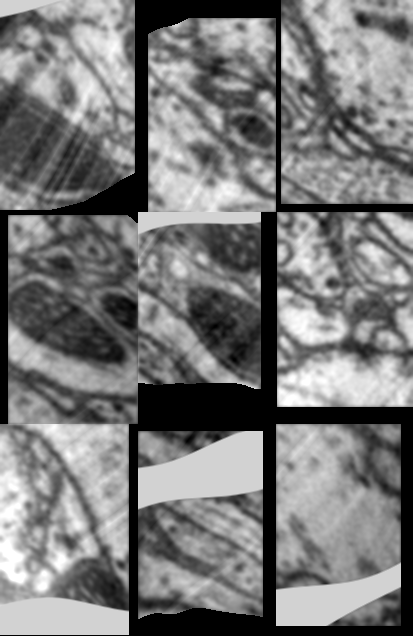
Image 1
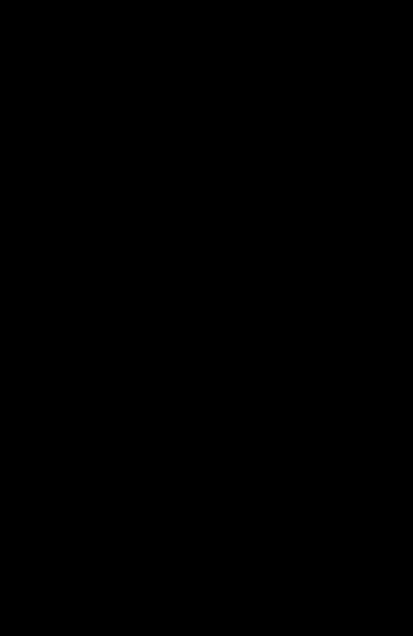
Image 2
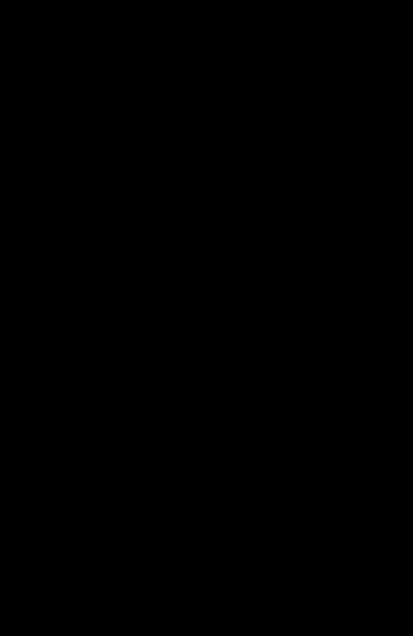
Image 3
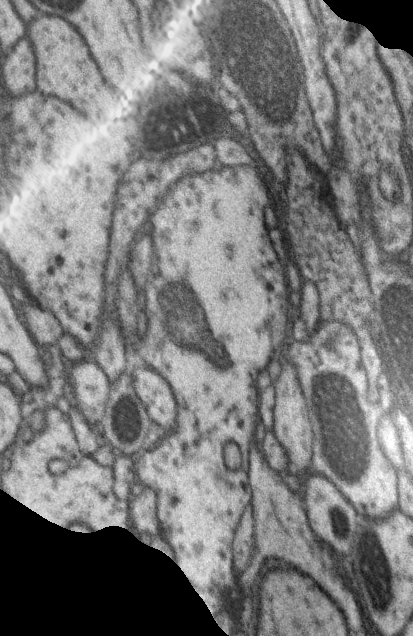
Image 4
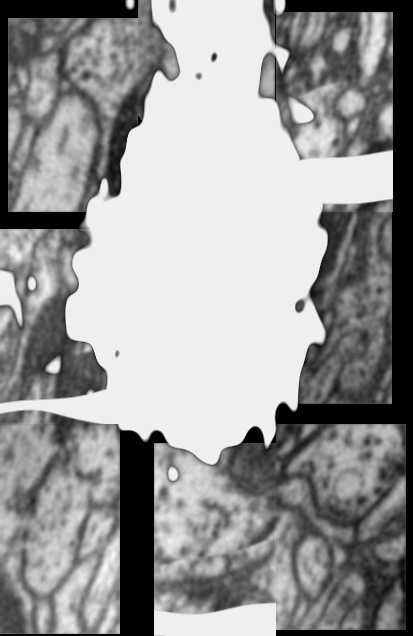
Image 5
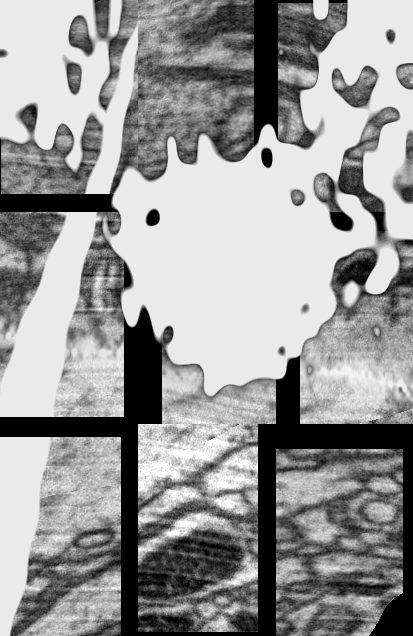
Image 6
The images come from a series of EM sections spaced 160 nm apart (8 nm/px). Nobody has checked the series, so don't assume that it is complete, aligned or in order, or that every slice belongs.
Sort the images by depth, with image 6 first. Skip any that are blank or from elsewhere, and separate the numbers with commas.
6, 1, 4, 5

